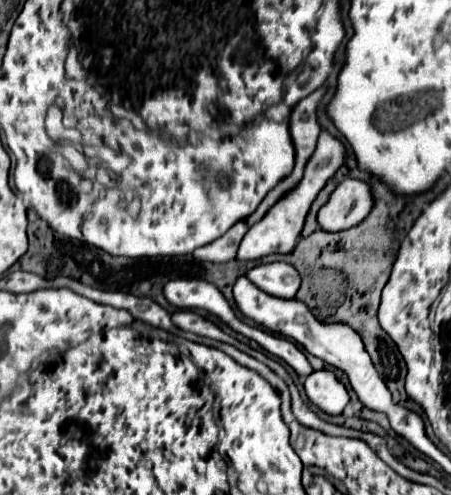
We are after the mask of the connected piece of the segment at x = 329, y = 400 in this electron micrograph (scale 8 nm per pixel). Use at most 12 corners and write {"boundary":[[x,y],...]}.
{"boundary":[[329,369],[307,375],[309,401],[329,415],[349,403],[343,383]]}

